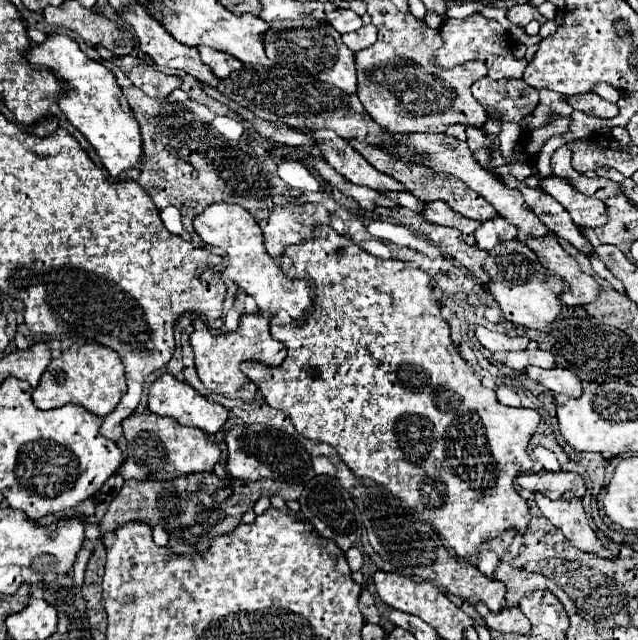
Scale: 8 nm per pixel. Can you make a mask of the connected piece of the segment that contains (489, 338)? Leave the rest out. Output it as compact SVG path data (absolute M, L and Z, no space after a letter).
M482 325L476 327L476 339L480 341L482 347L486 347L492 353L496 353L496 351L520 351L520 349L526 349L526 345L530 341L528 337L510 337L506 333L490 331Z

